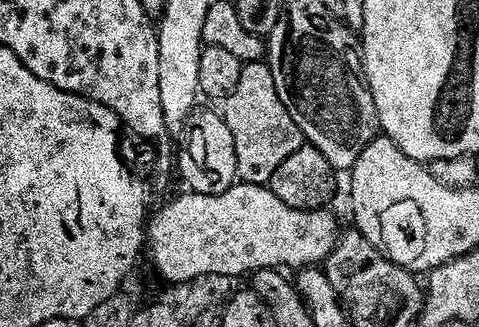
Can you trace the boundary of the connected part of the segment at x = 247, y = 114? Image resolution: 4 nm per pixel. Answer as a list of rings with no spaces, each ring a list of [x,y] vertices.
[[[266,61],[246,63],[241,72],[241,80],[237,83],[237,88],[225,100],[225,108],[221,113],[225,121],[229,124],[229,132],[233,132],[233,144],[237,148],[237,172],[238,181],[249,186],[267,186],[273,180],[273,172],[293,156],[305,145],[305,139],[301,128],[289,116],[289,108],[281,104],[281,96],[277,96],[277,84],[273,84],[273,72]]]

